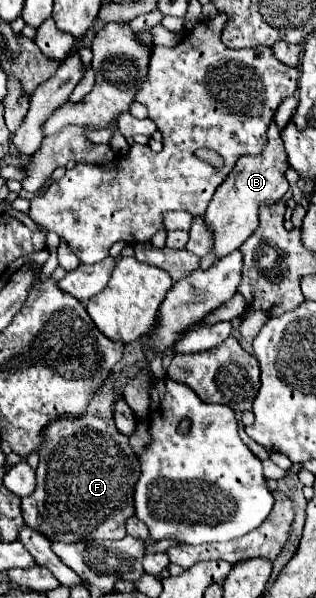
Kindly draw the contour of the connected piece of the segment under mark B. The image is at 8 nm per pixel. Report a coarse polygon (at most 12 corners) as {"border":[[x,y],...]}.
{"border":[[272,121],[258,157],[238,159],[204,223],[212,251],[200,269],[238,249],[262,203],[280,201],[286,149]]}

